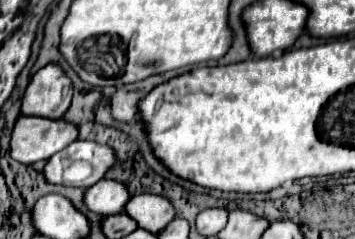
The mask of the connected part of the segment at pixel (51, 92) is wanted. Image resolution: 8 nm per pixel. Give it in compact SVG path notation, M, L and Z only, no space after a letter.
M48 64L40 68L32 78L22 96L24 116L42 116L60 120L72 100L72 82L60 66Z

